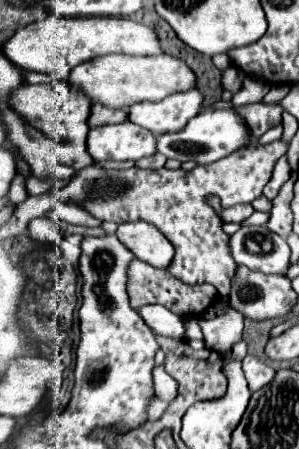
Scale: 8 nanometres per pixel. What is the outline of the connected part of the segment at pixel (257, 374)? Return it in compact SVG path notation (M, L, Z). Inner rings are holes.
M246 356L244 362L242 362L242 368L244 368L244 374L246 374L246 380L248 380L248 386L252 392L260 390L262 386L266 386L268 382L272 382L274 378L274 368L270 368L266 362L254 358L254 356Z

